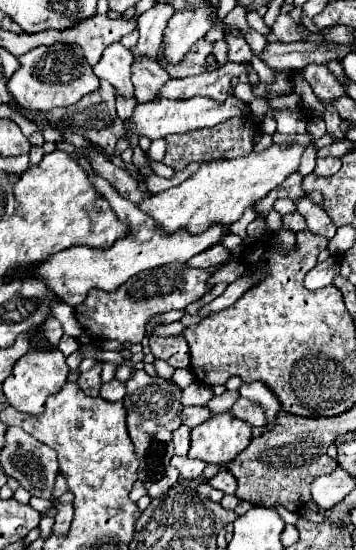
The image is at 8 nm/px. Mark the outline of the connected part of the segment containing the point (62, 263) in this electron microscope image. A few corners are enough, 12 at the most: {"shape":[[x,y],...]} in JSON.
{"shape":[[77,154],[130,232],[108,250],[74,246],[32,276],[68,306],[90,288],[186,262],[218,244],[226,226],[164,234]]}

